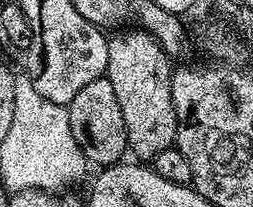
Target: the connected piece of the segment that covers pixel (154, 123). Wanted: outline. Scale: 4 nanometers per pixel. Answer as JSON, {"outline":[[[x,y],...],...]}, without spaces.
{"outline":[[[125,28],[109,38],[109,55],[104,77],[108,78],[111,89],[115,92],[115,100],[119,100],[119,112],[123,112],[129,150],[137,153],[138,155],[134,155],[141,160],[152,160],[177,140],[177,117],[175,104],[171,100],[171,80],[175,66],[169,62],[172,62],[170,55],[143,29]]]}

